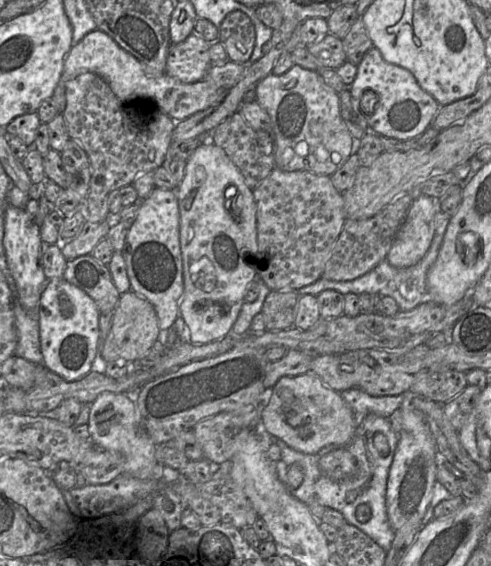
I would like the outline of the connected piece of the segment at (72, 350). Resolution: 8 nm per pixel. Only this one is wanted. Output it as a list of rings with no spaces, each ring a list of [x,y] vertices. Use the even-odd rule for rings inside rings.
[[[64,278],[47,279],[39,303],[39,337],[43,363],[48,370],[66,381],[82,378],[92,370],[92,364],[100,352],[101,336],[99,328],[100,312],[95,301],[82,289]]]

